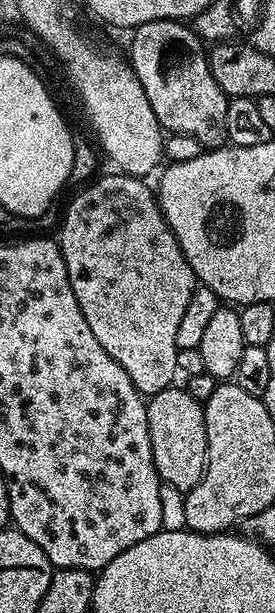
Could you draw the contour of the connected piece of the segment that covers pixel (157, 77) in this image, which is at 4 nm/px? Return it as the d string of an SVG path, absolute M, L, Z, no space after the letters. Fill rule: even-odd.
M175 18L151 20L136 27L132 34L127 61L139 84L143 84L143 92L147 92L147 100L162 131L195 136L202 148L226 145L225 125L230 97L219 88L219 84L215 84L206 47L192 25Z

